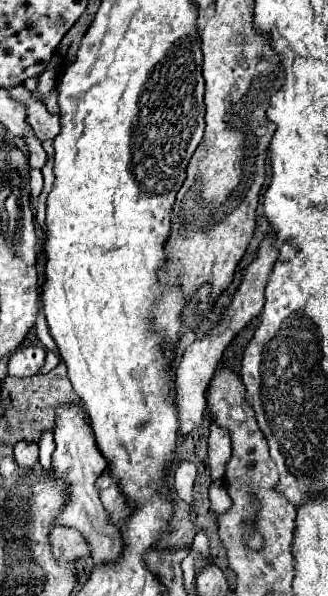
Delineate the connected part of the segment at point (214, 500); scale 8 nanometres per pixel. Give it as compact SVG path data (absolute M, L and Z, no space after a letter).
M221 480L213 481L209 489L212 509L218 514L224 514L232 505L227 488Z

